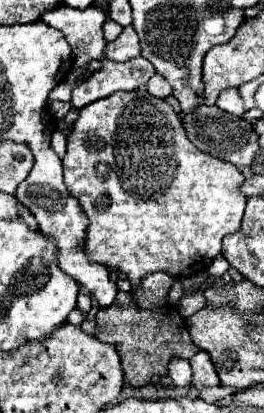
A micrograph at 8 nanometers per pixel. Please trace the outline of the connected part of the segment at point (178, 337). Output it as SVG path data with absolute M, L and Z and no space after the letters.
M118 292L116 300L108 308L100 308L96 312L94 336L118 350L124 378L132 386L144 386L152 380L152 376L166 376L170 358L180 356L190 360L198 352L198 346L194 346L188 334L186 320L180 316L176 306L164 306L162 310L142 310L134 304L132 294L128 292Z

